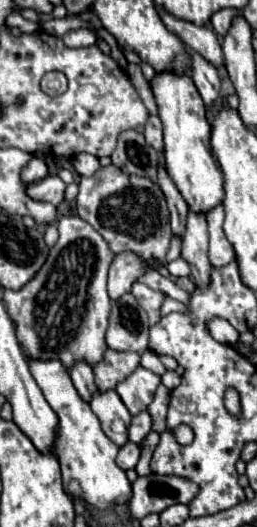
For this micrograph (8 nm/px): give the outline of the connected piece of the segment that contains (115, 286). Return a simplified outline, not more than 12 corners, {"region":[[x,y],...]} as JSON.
{"region":[[119,253],[109,267],[109,297],[131,291],[145,267],[139,255]]}

